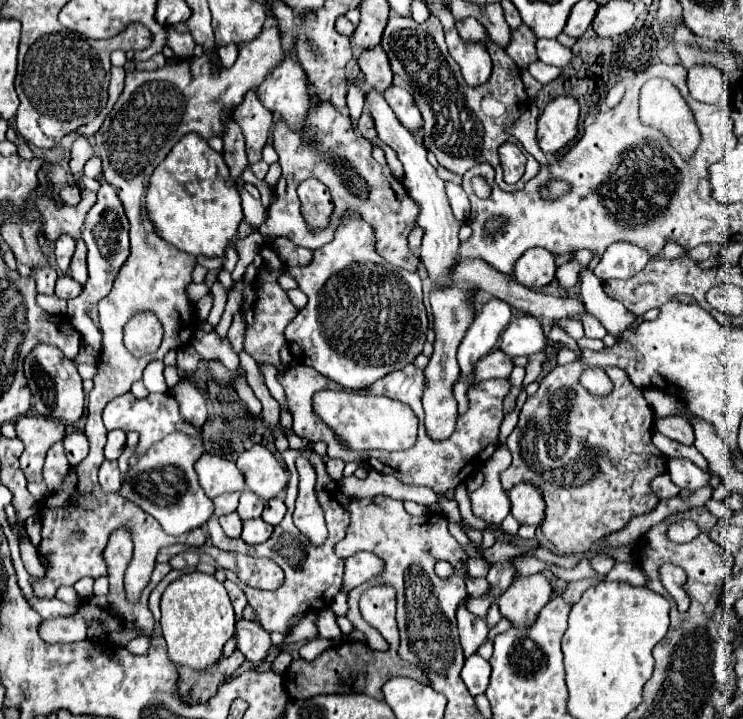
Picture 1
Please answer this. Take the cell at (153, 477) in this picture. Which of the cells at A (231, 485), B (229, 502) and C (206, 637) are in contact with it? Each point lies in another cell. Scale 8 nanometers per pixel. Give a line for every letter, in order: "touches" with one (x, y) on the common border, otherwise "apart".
A: touches (198, 477)
B: touches (213, 507)
C: apart

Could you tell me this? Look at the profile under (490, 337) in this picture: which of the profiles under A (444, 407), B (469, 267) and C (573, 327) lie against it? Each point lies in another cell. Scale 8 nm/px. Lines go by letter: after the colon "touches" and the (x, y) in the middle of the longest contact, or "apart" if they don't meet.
A: touches (461, 342)
B: touches (503, 300)
C: apart

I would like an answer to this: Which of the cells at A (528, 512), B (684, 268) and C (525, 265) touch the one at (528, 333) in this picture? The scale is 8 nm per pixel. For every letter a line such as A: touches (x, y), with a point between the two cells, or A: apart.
A: apart
B: apart
C: apart

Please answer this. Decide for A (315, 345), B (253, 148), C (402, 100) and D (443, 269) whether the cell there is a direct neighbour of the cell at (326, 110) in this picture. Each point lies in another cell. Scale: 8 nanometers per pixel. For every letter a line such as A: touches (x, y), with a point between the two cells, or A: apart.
A: touches (375, 240)
B: touches (272, 129)
C: apart
D: touches (412, 199)

